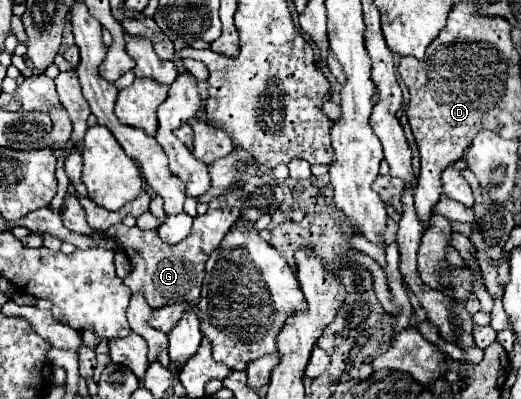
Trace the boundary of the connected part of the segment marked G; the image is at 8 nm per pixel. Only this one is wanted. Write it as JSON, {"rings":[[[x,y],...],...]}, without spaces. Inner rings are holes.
{"rings":[[[241,187],[235,191],[229,191],[227,195],[215,197],[209,203],[209,211],[201,217],[199,215],[195,217],[191,235],[177,245],[163,243],[155,229],[143,231],[139,227],[125,227],[123,223],[109,227],[105,231],[105,235],[117,239],[123,245],[123,251],[131,259],[131,265],[133,265],[133,271],[123,279],[125,285],[133,293],[143,293],[151,307],[163,307],[163,305],[185,301],[185,299],[197,301],[199,293],[201,293],[205,261],[209,259],[209,253],[219,247],[219,243],[223,241],[223,237],[235,223],[235,219],[241,217],[241,209],[243,209],[243,189]]]}

